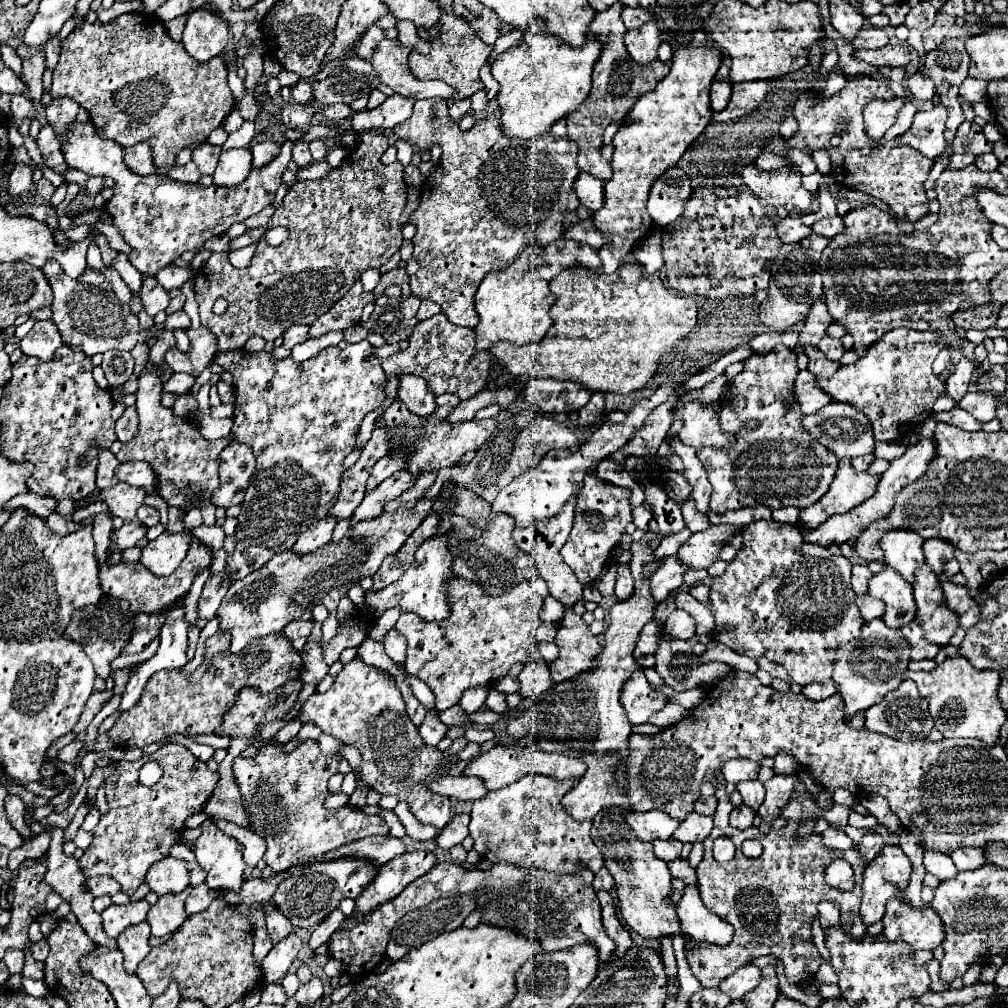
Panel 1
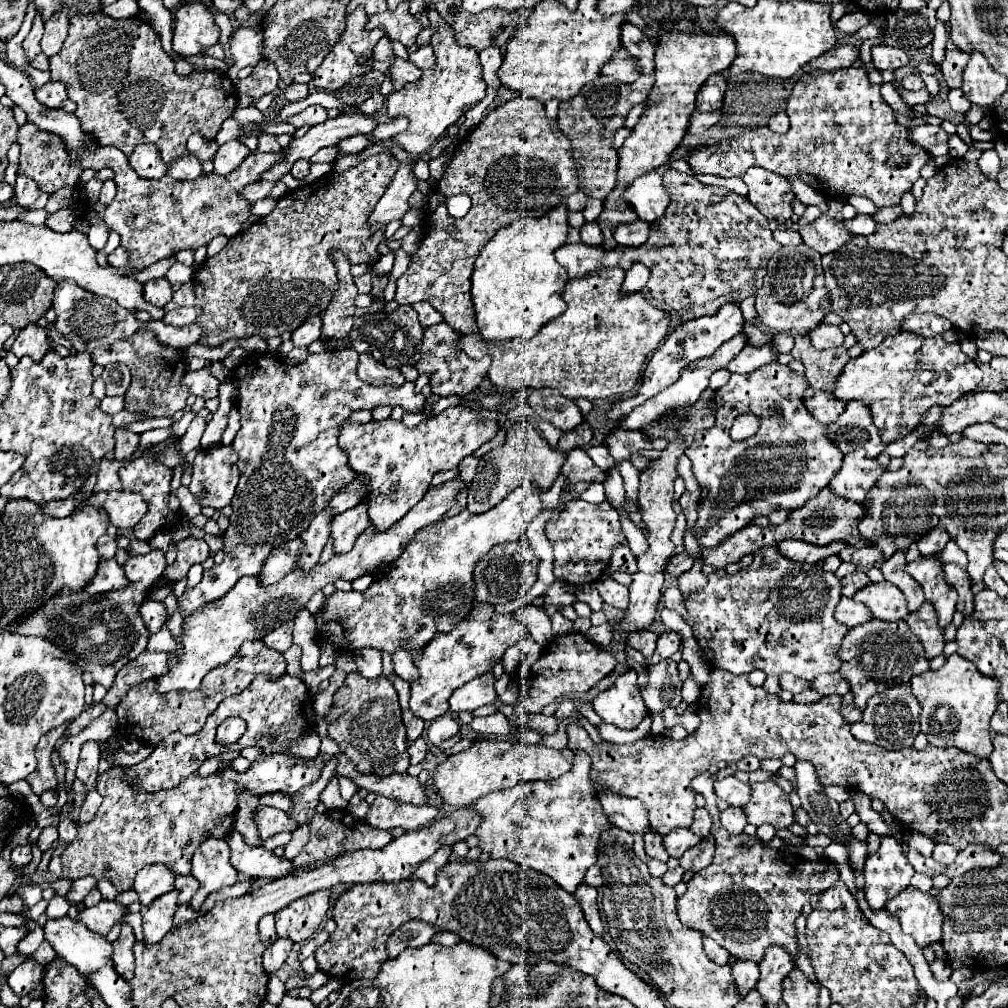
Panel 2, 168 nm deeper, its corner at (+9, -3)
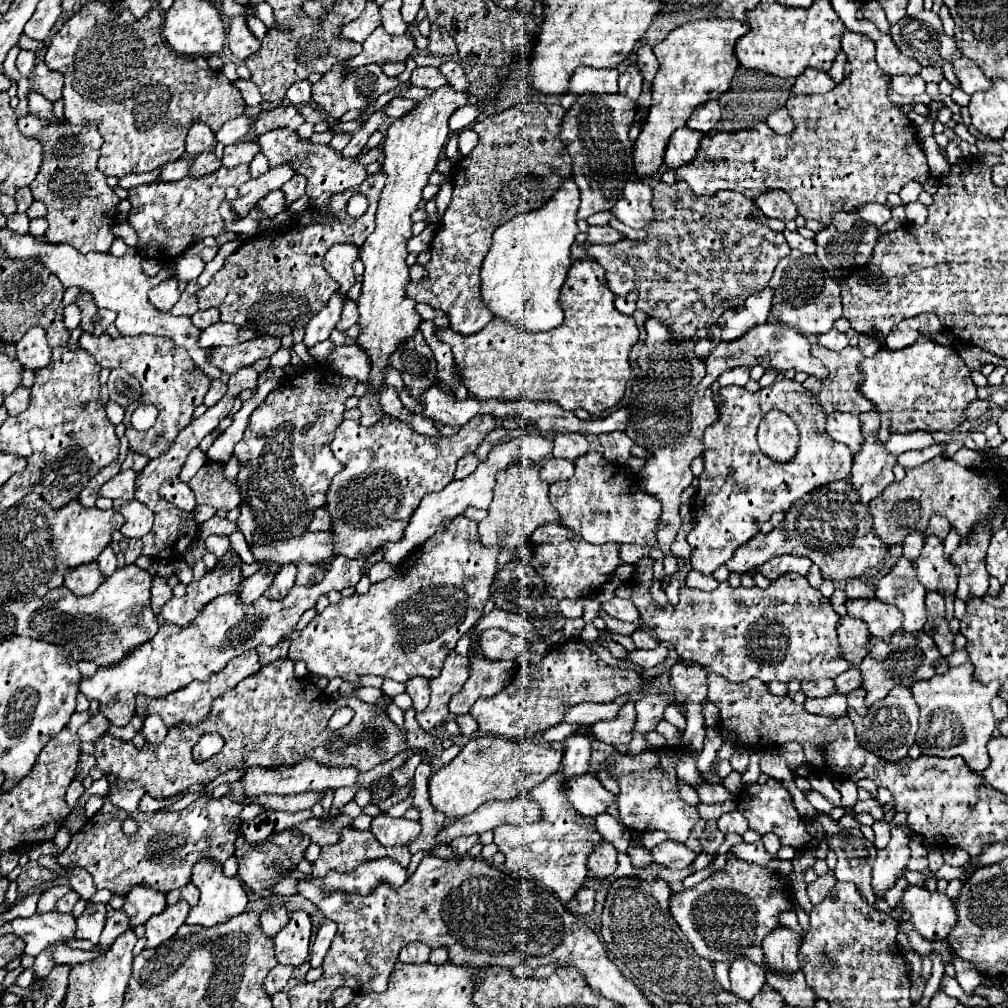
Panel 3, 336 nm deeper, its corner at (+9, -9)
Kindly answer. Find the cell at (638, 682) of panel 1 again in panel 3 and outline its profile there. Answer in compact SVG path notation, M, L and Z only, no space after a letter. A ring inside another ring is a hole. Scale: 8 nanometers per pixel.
M628 700L624 706L620 706L620 712L612 720L600 720L594 724L594 734L598 740L616 746L616 744L630 744L632 740L632 730L636 724L636 714L634 714L634 702Z

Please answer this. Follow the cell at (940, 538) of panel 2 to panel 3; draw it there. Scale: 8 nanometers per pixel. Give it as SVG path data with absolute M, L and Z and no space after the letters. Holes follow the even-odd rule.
M932 516L932 518L930 518L930 524L928 524L926 532L924 532L924 538L936 536L936 538L944 540L944 538L948 536L948 532L950 532L950 522L944 520L942 516Z

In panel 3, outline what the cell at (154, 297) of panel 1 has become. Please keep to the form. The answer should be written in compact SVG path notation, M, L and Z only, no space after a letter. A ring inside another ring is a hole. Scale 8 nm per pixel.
M168 278L150 290L150 302L164 312L168 312L178 302L178 298L180 298L180 292L178 292L176 278Z

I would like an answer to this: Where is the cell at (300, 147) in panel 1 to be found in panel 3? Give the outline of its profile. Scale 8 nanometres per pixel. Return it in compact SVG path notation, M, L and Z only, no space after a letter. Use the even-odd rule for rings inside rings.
M294 174L294 178L290 178L284 186L282 186L282 192L286 194L286 202L294 202L298 200L304 192L306 192L306 178L300 176L300 174Z

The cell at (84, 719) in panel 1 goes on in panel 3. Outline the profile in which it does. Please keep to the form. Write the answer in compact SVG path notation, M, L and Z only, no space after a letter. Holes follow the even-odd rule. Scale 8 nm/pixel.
M96 714L96 716L90 718L84 726L80 726L78 738L80 738L80 742L96 742L96 740L104 734L104 730L106 730L108 726L110 726L108 718L104 718L104 714Z

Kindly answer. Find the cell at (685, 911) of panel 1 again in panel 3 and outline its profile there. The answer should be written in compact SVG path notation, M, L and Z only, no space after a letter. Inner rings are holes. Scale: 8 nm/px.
M712 962L714 964L714 972L716 972L716 980L726 988L730 990L730 980L728 980L728 966L726 962Z

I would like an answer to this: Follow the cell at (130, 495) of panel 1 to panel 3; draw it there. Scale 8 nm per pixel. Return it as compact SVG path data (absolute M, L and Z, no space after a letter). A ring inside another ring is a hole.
M136 500L124 502L120 508L120 514L124 516L124 526L120 528L120 532L126 538L142 538L150 532L154 514L142 502L136 502Z

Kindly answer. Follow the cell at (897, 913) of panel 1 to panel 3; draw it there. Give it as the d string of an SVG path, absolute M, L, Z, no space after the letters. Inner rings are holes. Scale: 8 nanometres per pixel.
M918 886L904 890L898 900L898 910L908 912L914 930L930 942L944 940L956 924L954 902L946 894L930 892Z

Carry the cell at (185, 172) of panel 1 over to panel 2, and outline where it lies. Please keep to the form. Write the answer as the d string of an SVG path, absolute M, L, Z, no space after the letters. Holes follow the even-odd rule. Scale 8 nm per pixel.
M192 154L180 156L168 168L168 176L174 180L196 180L200 174L202 174L202 162Z

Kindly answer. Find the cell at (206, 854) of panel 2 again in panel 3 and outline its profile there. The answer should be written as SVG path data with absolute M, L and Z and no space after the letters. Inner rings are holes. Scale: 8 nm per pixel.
M202 858L200 862L196 862L194 870L192 870L192 884L200 890L200 900L198 904L188 912L186 922L188 924L200 924L200 926L214 926L220 922L226 922L228 918L240 914L246 910L248 904L248 896L242 888L242 882L236 876L226 876L222 872L222 866L218 862L212 862L208 858Z

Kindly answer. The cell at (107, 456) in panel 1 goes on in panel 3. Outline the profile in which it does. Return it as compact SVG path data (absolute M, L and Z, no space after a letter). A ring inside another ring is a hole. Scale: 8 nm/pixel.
M120 470L114 478L110 478L106 484L100 488L100 496L104 498L122 498L122 500L132 500L134 498L134 470Z

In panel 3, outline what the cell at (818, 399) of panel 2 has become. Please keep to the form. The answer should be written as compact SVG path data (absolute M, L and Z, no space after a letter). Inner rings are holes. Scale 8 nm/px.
M826 414L826 432L836 440L846 444L852 454L862 446L860 420L856 414Z

